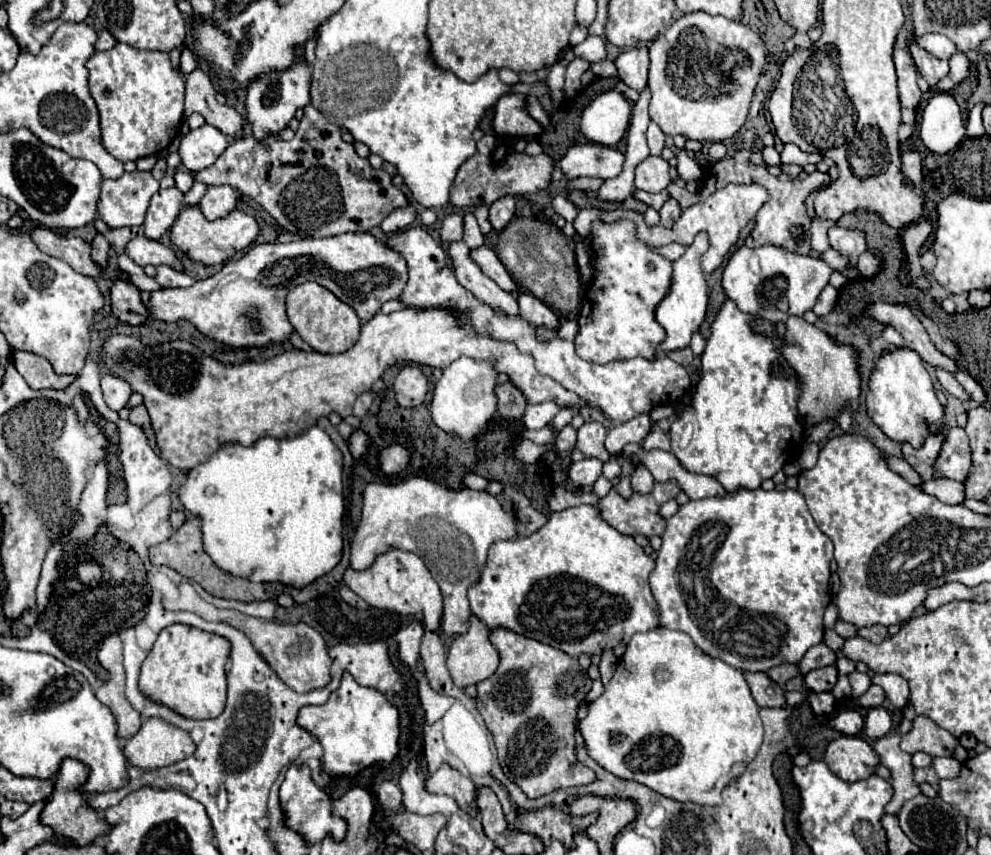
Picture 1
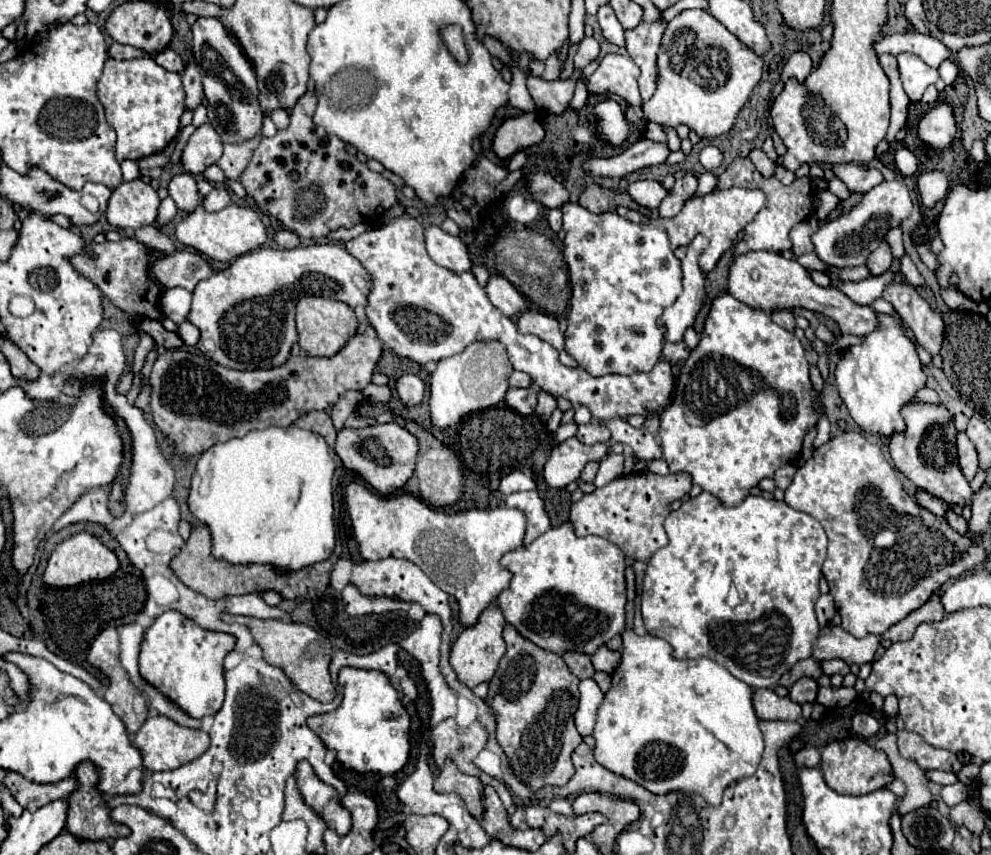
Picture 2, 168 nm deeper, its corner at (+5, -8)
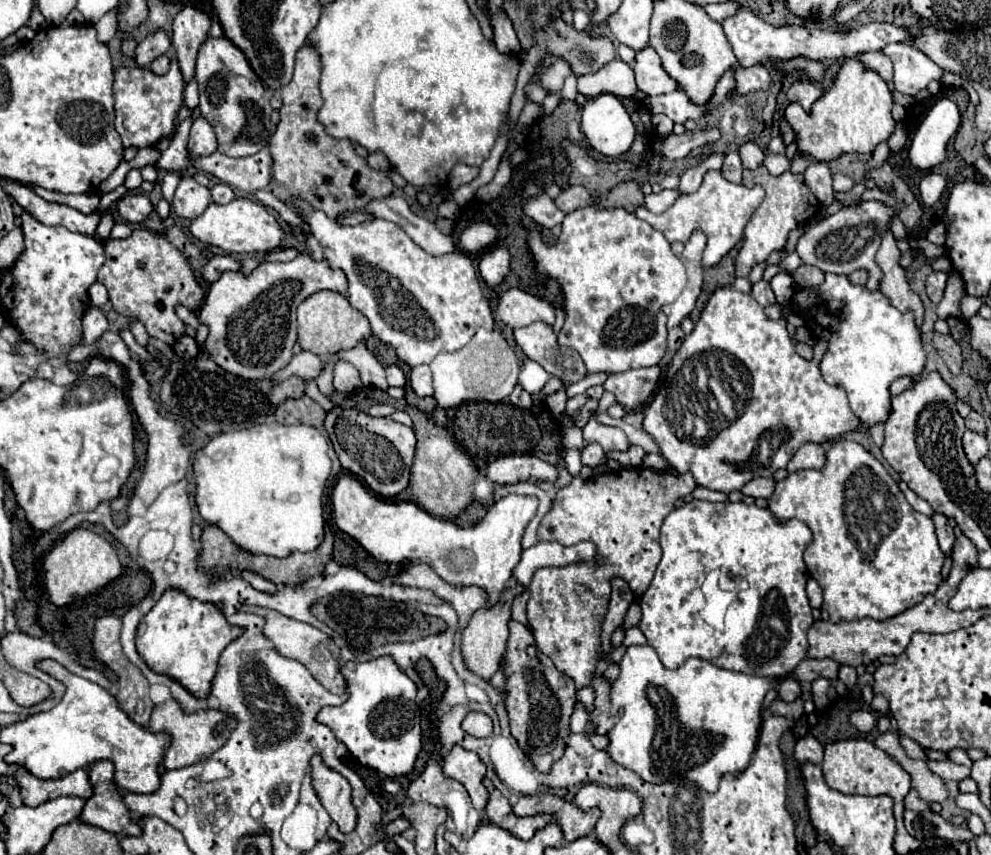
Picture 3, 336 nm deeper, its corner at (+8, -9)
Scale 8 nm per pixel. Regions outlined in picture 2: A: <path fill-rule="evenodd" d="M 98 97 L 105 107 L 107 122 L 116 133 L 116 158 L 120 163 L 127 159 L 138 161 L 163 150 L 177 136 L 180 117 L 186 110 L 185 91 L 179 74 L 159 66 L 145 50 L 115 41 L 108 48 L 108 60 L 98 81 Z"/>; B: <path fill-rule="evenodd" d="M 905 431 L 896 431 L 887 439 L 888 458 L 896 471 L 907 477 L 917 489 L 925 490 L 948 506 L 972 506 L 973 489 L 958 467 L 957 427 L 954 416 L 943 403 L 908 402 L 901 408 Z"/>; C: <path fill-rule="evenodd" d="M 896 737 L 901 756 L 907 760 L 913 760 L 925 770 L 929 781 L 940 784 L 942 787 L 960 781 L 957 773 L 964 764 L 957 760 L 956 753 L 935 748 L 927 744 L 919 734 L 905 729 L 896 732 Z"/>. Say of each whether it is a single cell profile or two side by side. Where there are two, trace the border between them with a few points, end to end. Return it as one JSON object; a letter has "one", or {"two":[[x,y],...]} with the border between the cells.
{"A":{"two":[[149,55],[132,59],[108,57]]},"B":"one","C":{"two":[[926,771],[939,769],[956,774]]}}

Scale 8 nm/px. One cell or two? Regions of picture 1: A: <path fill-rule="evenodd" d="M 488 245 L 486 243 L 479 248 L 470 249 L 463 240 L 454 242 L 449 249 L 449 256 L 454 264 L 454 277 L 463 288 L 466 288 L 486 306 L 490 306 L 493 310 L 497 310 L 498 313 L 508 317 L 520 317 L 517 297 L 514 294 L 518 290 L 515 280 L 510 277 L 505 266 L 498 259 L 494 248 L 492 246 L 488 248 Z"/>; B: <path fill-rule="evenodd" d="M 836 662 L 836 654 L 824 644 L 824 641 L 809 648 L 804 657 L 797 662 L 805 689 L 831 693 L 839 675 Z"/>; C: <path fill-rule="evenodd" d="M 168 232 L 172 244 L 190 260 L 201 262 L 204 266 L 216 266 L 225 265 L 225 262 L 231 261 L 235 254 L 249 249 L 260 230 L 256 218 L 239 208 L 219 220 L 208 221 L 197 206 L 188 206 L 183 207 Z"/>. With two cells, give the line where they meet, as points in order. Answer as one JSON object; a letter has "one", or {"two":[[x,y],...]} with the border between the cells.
{"A":{"two":[[471,249],[468,254],[477,267],[500,287],[513,293]]},"B":{"two":[[834,665],[830,664],[810,669],[802,676]]},"C":"one"}

